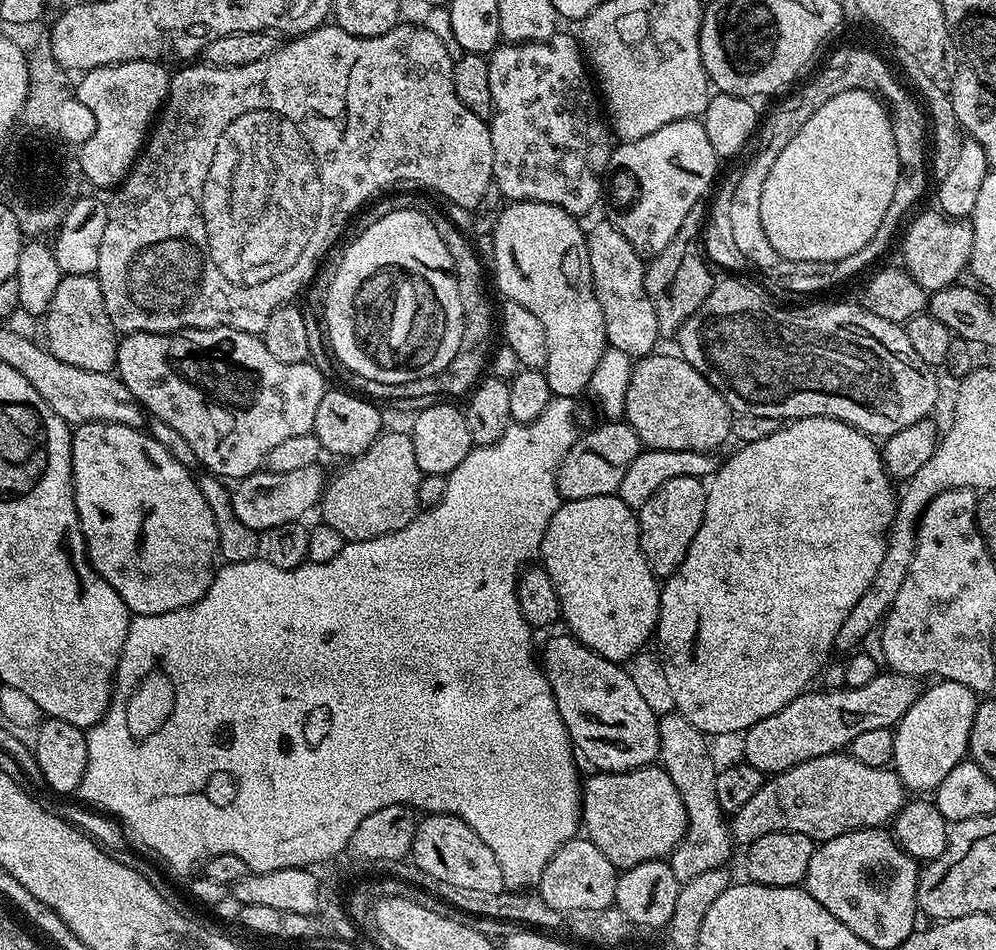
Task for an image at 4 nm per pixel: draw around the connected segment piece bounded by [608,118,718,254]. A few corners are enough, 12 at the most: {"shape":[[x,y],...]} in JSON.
{"shape":[[703,123],[617,143],[640,204],[610,222],[636,252],[670,246],[718,157]]}

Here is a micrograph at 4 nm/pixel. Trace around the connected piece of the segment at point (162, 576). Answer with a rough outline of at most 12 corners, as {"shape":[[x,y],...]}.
{"shape":[[77,424],[92,568],[137,616],[198,602],[218,530],[147,431]]}

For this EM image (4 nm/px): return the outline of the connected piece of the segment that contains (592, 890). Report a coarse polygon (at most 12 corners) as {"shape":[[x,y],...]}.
{"shape":[[587,838],[550,858],[538,894],[554,910],[606,910],[618,869]]}

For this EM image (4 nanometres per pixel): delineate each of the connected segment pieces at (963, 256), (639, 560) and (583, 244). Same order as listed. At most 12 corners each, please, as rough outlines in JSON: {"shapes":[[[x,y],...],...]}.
{"shapes":[[[924,212],[904,236],[903,267],[931,294],[971,265],[964,218]],[[619,495],[563,501],[539,559],[607,660],[653,639],[661,585]],[[546,202],[495,217],[504,300],[542,322],[552,395],[608,348],[585,229]]]}

